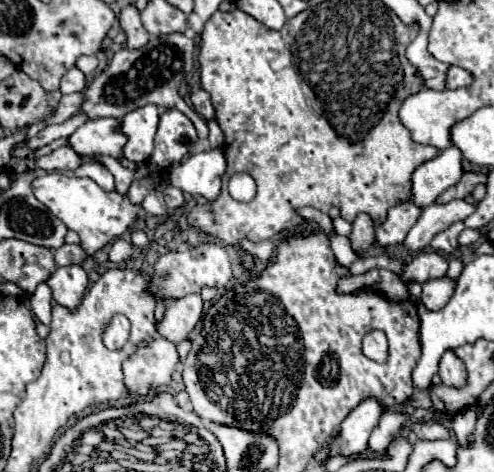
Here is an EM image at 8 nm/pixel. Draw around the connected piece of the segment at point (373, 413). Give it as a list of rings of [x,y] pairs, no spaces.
[[[363,398],[357,408],[349,412],[349,416],[339,424],[341,436],[331,446],[331,456],[365,452],[373,429],[378,426],[383,414],[383,404],[377,398]]]

